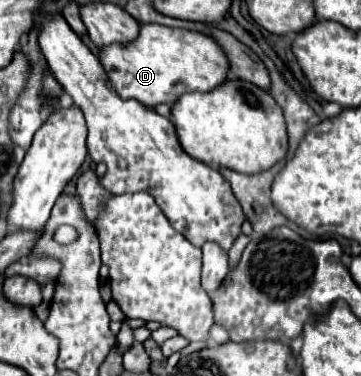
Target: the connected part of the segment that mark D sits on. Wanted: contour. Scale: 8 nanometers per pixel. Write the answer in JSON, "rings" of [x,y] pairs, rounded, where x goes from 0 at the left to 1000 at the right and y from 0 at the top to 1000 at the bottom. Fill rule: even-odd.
{"rings":[[[391,64],[385,101],[363,117],[280,128],[280,170],[335,261],[374,261],[396,282],[485,277],[518,245],[579,245],[634,213],[634,154],[590,96],[535,80],[463,74],[446,64]]]}

